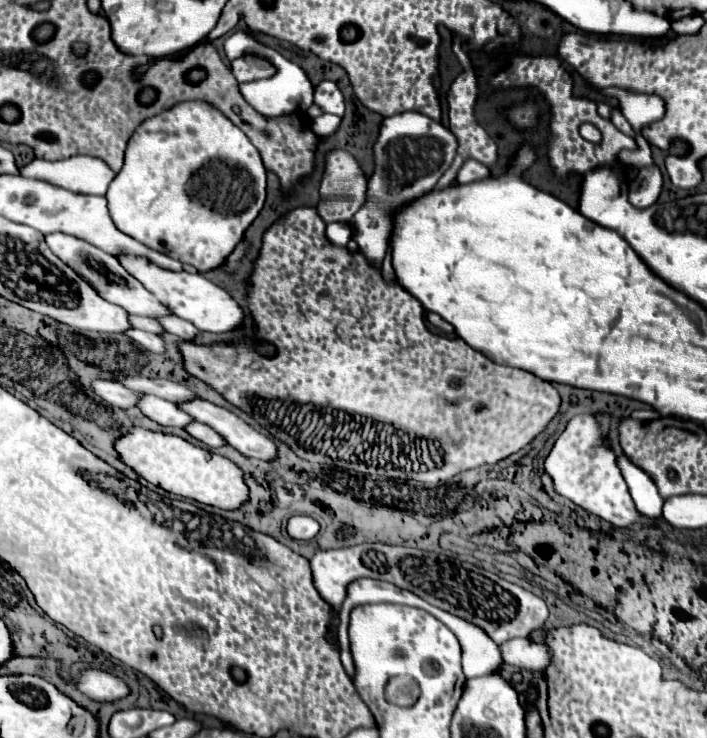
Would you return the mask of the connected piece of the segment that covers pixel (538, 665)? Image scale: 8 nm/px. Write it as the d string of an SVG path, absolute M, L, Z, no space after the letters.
M528 638L508 640L500 646L500 650L506 664L530 672L544 672L552 658L550 648L546 644L536 644Z

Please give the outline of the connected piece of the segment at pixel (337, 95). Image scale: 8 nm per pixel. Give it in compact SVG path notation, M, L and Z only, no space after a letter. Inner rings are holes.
M322 80L314 87L314 104L324 113L344 116L344 96L333 81Z

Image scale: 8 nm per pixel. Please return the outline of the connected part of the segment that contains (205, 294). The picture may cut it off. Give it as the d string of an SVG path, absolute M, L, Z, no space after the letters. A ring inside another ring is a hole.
M122 256L118 260L136 280L142 282L142 286L146 290L150 290L156 298L160 298L162 304L172 308L172 312L176 316L192 322L198 330L222 334L222 332L232 332L244 324L246 316L244 316L244 310L240 308L240 304L226 290L212 284L202 274L188 274L184 270L182 272L170 272L170 270L158 268L150 260L134 258L134 256Z

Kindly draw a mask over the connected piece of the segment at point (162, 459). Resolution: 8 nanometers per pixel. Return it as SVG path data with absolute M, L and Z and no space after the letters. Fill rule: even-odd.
M134 428L130 434L116 442L116 450L122 462L128 464L136 474L176 496L184 496L222 510L238 510L250 496L244 474L232 460L210 454L208 450L194 446L192 442L178 436Z

